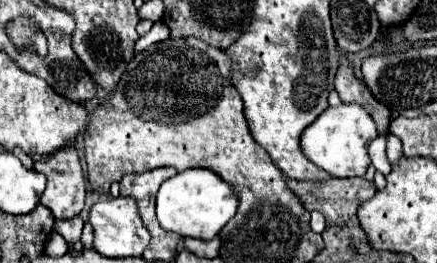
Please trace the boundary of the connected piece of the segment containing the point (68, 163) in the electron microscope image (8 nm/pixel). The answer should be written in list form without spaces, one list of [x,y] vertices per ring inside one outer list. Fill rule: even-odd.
[[[73,143],[59,147],[49,157],[37,159],[33,169],[47,175],[47,189],[41,195],[41,205],[45,205],[55,219],[79,215],[85,205],[85,179]]]

